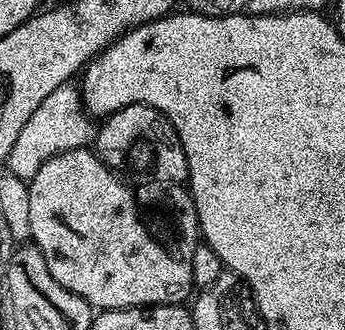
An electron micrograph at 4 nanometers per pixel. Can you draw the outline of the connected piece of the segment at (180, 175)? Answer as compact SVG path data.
M132 103L126 107L119 108L112 115L104 116L105 123L96 128L95 131L95 150L97 156L110 168L121 169L121 166L133 155L133 146L137 142L145 143L149 150L152 165L160 165L161 171L156 175L158 180L166 183L184 184L189 177L189 166L187 157L183 153L183 145L179 137L173 131L164 115L159 114L153 107L148 107L142 103Z

